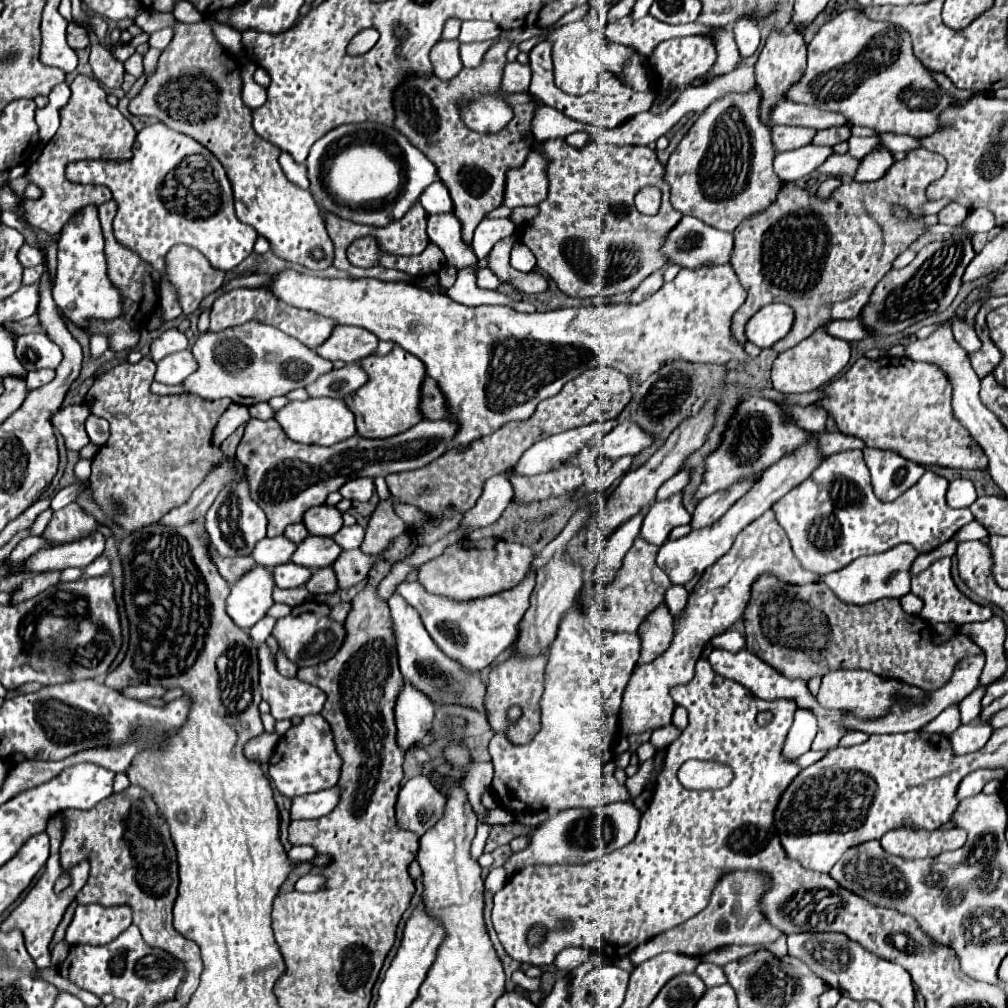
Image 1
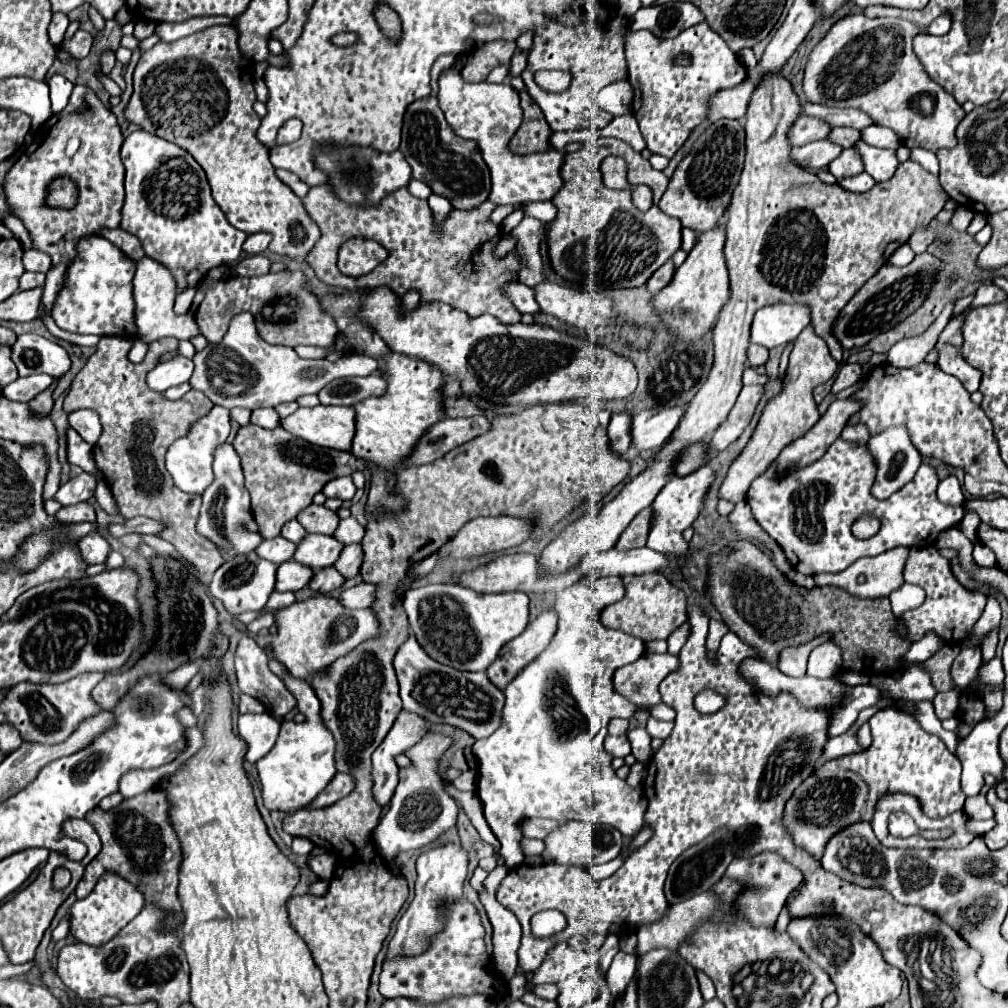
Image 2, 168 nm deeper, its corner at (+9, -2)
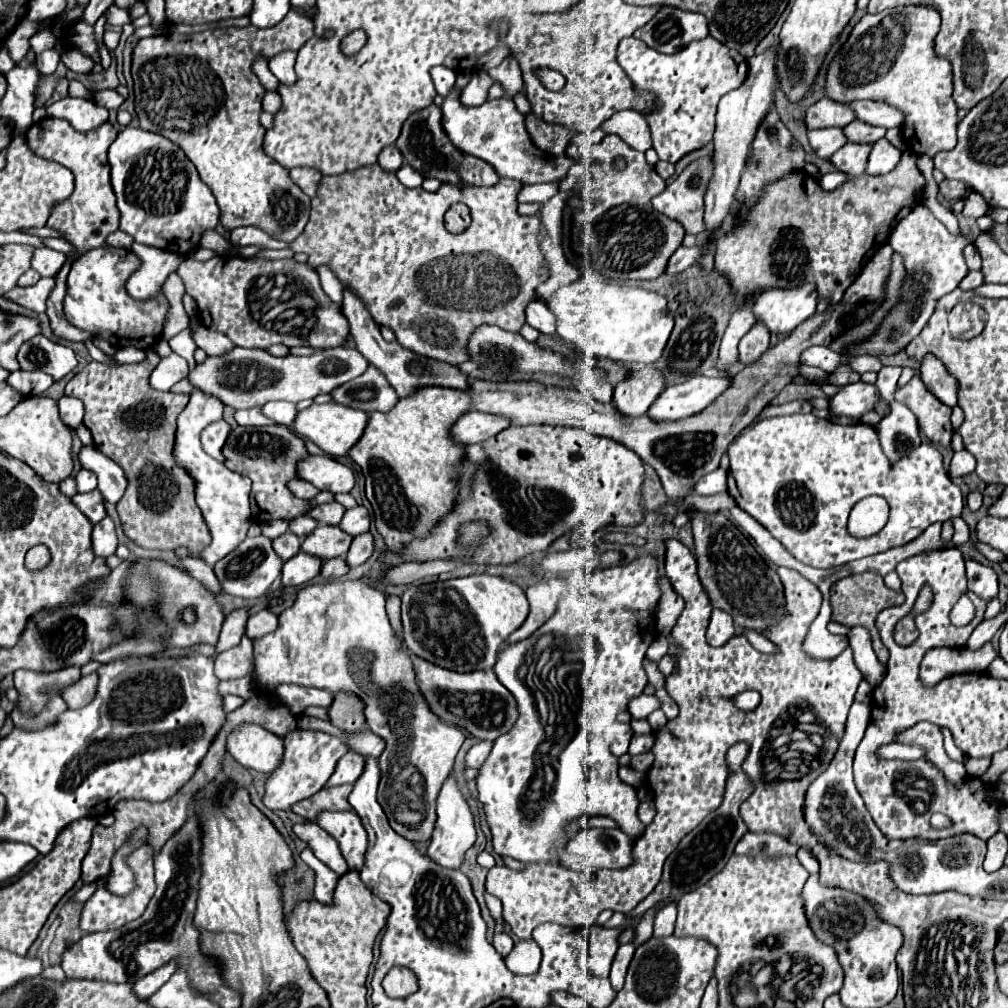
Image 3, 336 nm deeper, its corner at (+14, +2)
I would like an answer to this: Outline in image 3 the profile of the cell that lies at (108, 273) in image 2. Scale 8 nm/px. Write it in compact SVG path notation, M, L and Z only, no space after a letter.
M108 244L94 248L92 252L86 252L72 264L72 270L68 274L66 282L66 298L64 298L64 316L72 326L92 332L94 338L108 340L114 348L124 346L136 346L136 348L152 348L160 334L164 316L168 310L168 300L164 294L160 294L154 300L148 302L136 302L132 300L124 284L128 276L140 266L138 256L128 248L112 248Z

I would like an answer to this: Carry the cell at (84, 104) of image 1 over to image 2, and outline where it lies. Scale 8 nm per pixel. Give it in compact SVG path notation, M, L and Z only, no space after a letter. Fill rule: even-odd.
M75 86L69 104L59 114L53 114L35 132L33 144L15 162L5 178L5 194L13 212L21 218L25 228L33 238L33 246L51 256L53 268L47 272L45 292L43 292L43 312L51 316L51 308L59 290L63 288L63 278L77 256L77 244L85 236L97 236L105 228L119 228L121 208L125 200L123 190L123 164L119 150L123 144L123 134L119 130L117 118L107 110L95 92L87 86ZM77 136L81 140L79 150L69 156L67 142ZM57 176L69 176L79 186L79 202L71 210L47 208L43 204L47 184Z

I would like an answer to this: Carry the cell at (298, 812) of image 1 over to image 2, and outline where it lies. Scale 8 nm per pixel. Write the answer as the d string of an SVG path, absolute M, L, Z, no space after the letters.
M337 772L335 778L325 786L325 790L307 808L323 808L323 806L335 804L339 798L347 796L353 788L355 788L355 778L345 772Z

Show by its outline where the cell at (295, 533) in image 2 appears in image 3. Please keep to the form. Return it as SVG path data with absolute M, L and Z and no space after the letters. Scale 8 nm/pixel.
M310 516L294 518L294 520L290 520L290 524L288 524L290 532L294 532L296 536L300 536L300 540L304 540L316 526L318 526L318 522L316 522L314 518L310 518Z

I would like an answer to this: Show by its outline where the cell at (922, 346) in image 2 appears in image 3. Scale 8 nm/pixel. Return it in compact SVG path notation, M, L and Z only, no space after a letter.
M968 272L958 288L960 290L974 290L980 284L982 284L982 272Z

